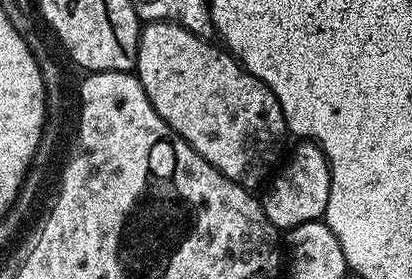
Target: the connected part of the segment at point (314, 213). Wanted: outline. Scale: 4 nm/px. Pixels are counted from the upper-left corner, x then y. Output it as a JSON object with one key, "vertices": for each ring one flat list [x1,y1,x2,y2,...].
{"vertices":[[310,139,300,140,298,144,299,146,292,153,290,150,286,154,281,168,274,174,275,182,273,177,270,184,266,186,267,194,262,194,261,197,269,223,273,223,280,231,292,229,306,221,320,220,329,203,331,168,321,147]]}

